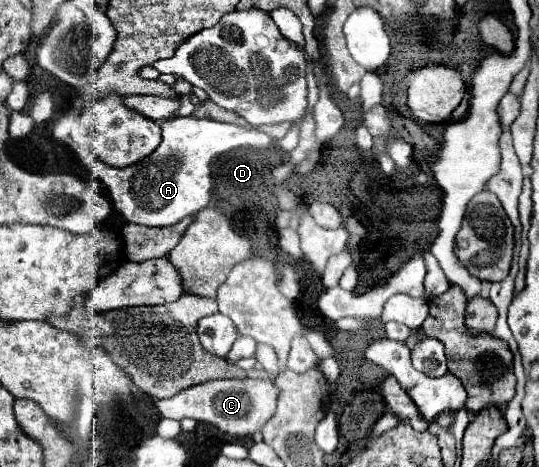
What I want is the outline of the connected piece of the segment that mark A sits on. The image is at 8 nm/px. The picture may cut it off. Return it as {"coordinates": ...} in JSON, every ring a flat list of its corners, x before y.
{"coordinates":[[190,115,172,117,164,121,162,143,156,147,152,155,134,163,132,167,114,169,82,149,76,149,76,155,90,176,108,189,114,207,126,217,126,221,148,227,166,227,178,223,188,215,194,215,196,211,208,205,212,189,210,163,218,155,240,147,264,149,268,145,278,145,278,141,270,139,266,133,260,133,256,129,244,129,238,125,218,123,212,119,196,119]]}

